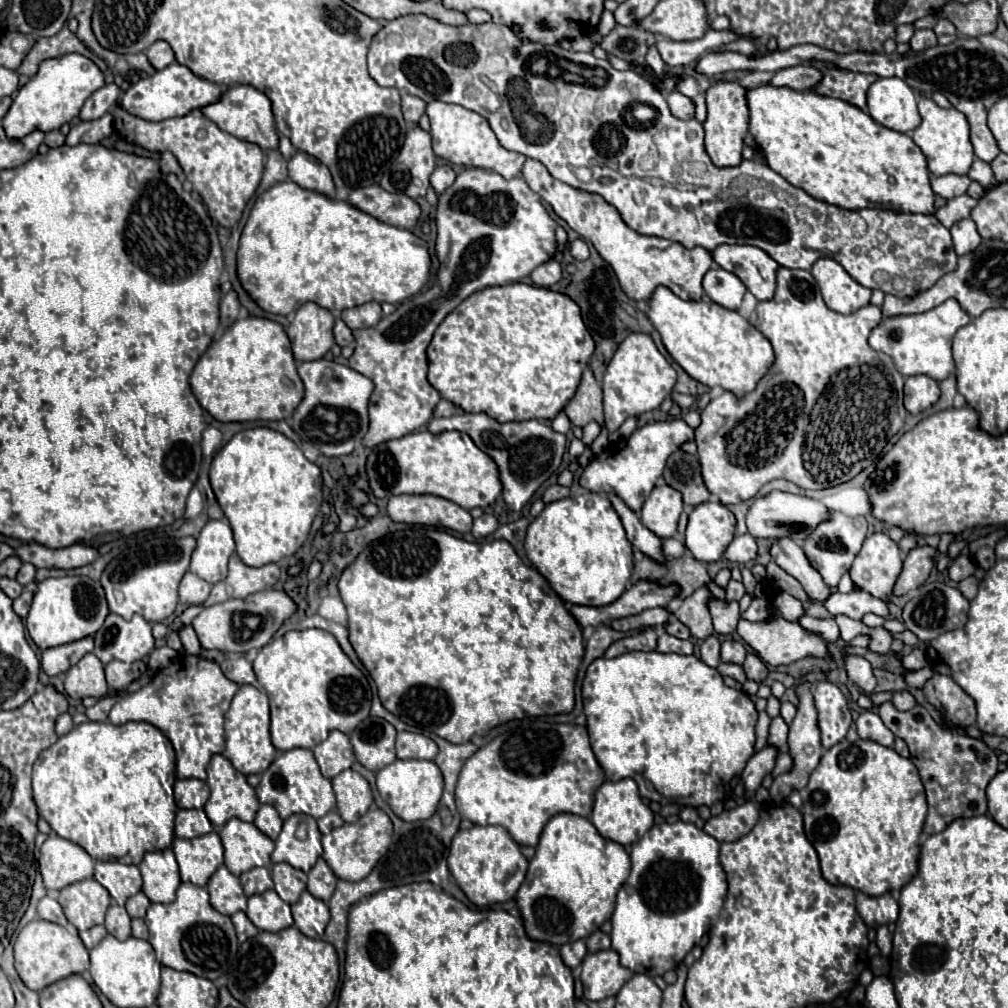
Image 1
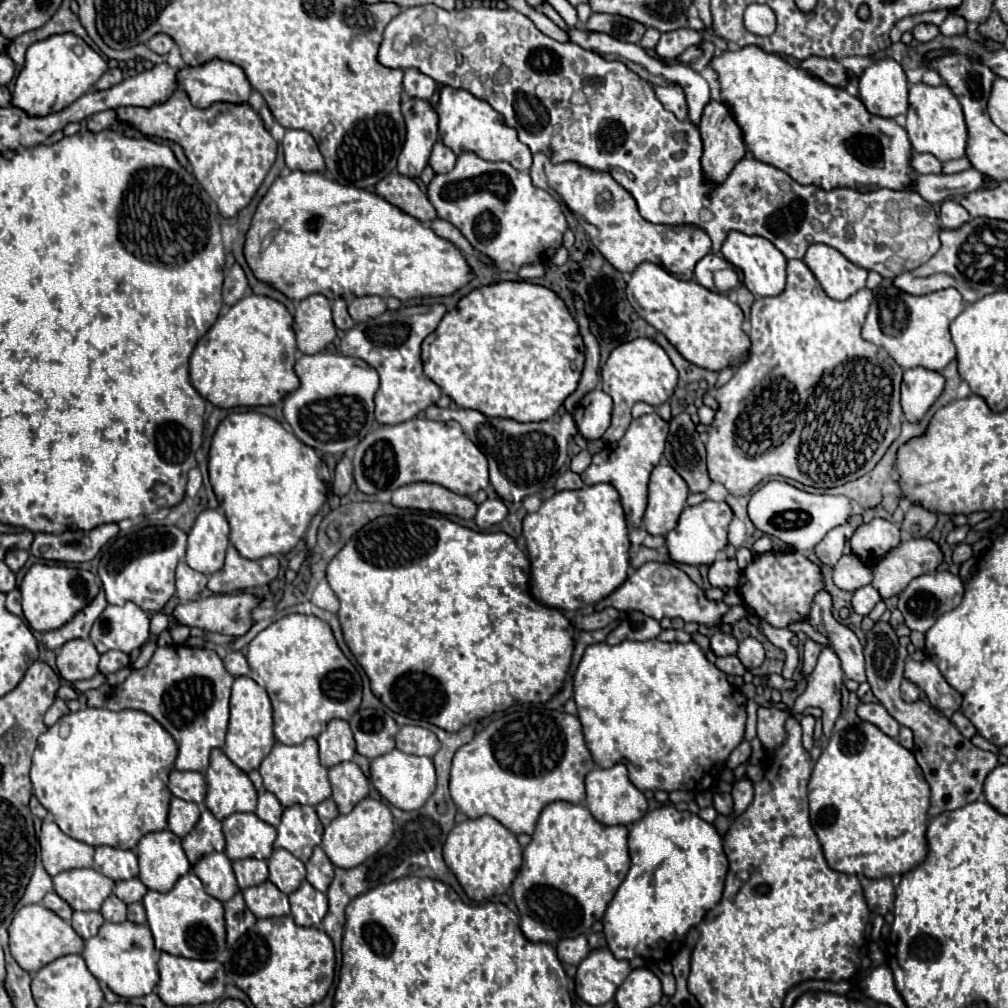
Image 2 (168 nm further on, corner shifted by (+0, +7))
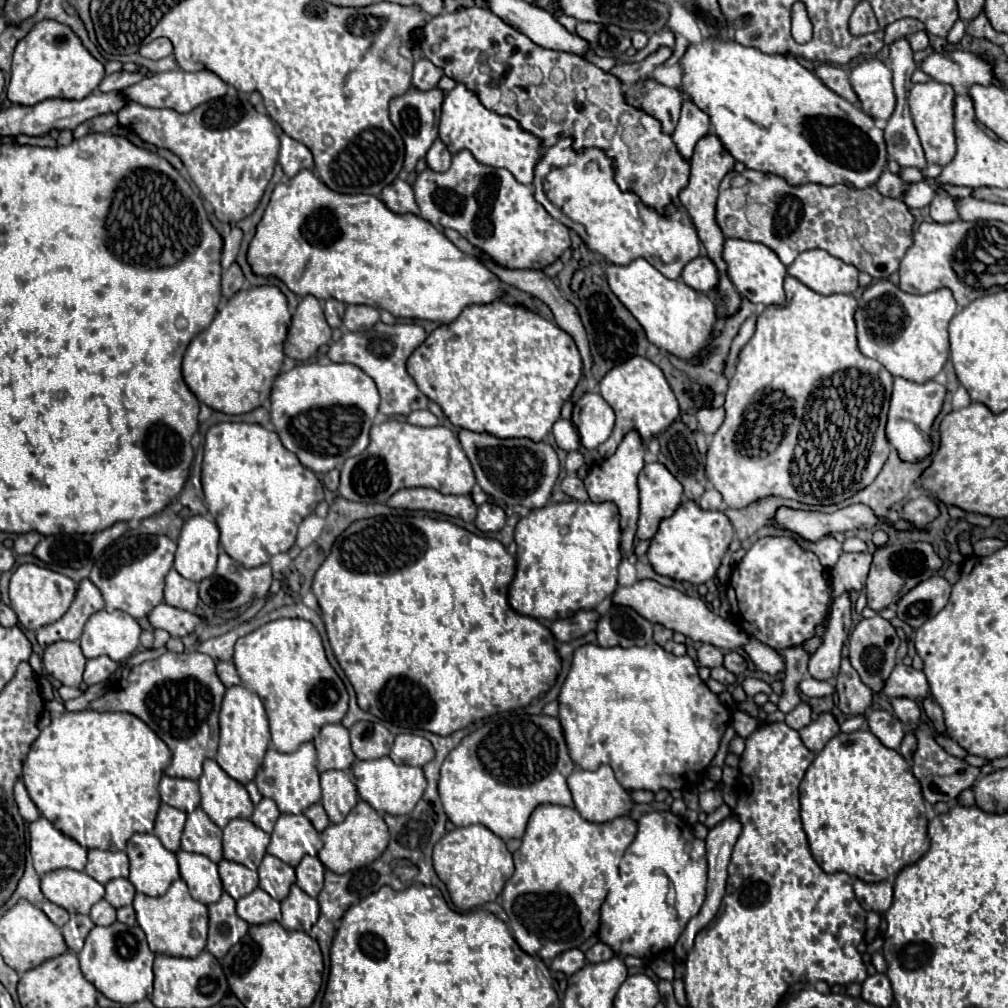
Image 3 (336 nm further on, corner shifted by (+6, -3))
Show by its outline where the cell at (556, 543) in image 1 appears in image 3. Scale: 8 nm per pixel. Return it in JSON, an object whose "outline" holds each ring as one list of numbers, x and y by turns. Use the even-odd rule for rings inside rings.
{"outline":[[552,502,542,508,530,510,528,516,520,518,514,530,516,540,516,574,508,588,508,602,518,614,526,614,536,620,560,620,574,616,580,610,596,608,606,596,616,590,620,554,620,524,618,508,614,504,602,502]]}

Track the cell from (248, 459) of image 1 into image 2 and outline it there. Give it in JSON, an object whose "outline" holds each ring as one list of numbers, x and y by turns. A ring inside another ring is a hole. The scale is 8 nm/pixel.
{"outline":[[234,412,220,422,212,438,208,472,214,494,230,522,230,542,234,540,236,550,248,560,290,552,306,534,310,520,322,508,330,490,328,466,314,448,300,442,280,422,258,412]]}

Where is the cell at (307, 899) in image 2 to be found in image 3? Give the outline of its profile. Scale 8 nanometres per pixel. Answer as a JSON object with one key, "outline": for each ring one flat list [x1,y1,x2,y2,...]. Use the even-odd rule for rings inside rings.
{"outline":[[296,884,290,888,290,894,282,900,282,920,280,924,286,930,304,930,310,932,310,928,318,920,318,902,316,898,308,896,304,890,300,890]]}

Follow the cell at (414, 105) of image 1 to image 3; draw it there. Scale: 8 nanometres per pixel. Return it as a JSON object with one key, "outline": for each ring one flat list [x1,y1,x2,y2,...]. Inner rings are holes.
{"outline":[[420,58,416,64,414,64,414,76,412,76,412,84,420,90,428,90,428,88,434,88,438,86,440,78,444,76,442,68,434,66,428,58]]}

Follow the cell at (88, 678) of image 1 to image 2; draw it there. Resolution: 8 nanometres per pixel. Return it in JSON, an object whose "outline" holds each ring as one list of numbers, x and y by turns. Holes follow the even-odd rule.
{"outline":[[70,640,58,650,56,666,64,680,90,680,98,672,100,654,90,640]]}

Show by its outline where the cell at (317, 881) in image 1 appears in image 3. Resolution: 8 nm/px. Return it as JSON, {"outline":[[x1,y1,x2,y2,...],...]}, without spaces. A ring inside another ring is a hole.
{"outline":[[304,856,296,866,296,886,300,886,308,896,316,898,324,884,324,866,314,856]]}

